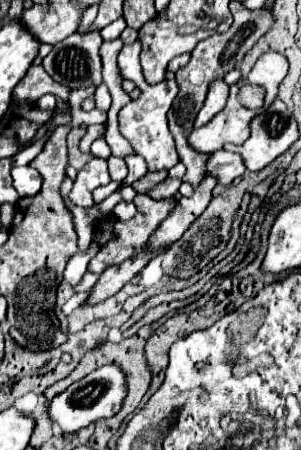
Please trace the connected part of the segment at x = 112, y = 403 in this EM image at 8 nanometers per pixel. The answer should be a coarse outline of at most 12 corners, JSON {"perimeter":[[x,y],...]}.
{"perimeter":[[102,365],[50,403],[50,419],[76,433],[114,417],[126,373]]}

